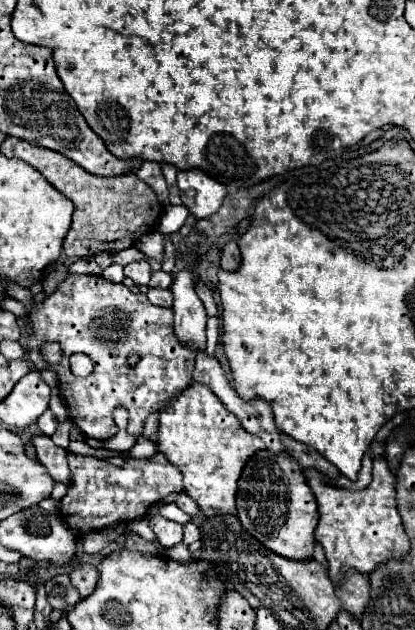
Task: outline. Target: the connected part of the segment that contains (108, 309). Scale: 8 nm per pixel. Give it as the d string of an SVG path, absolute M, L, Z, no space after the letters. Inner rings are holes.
M70 275L64 283L60 283L58 291L46 297L46 301L38 303L34 311L30 311L30 321L34 329L34 337L28 339L28 357L36 365L36 369L52 369L60 377L60 391L66 397L66 405L70 411L70 419L74 425L78 425L86 437L98 439L98 441L108 441L118 433L118 427L114 423L112 411L116 409L118 403L128 407L130 421L128 421L128 433L140 435L144 421L150 413L162 411L172 399L176 399L184 389L190 387L190 371L194 371L194 353L178 343L174 337L174 311L156 307L148 301L144 293L134 293L130 291L124 283L112 283L106 281L104 277L94 277L94 275ZM48 341L58 341L64 359L70 359L70 355L84 351L92 363L94 371L86 377L80 379L72 371L56 371L56 365L50 365L48 361L42 359L40 349ZM130 351L140 351L142 359L134 369L126 367L126 357Z

